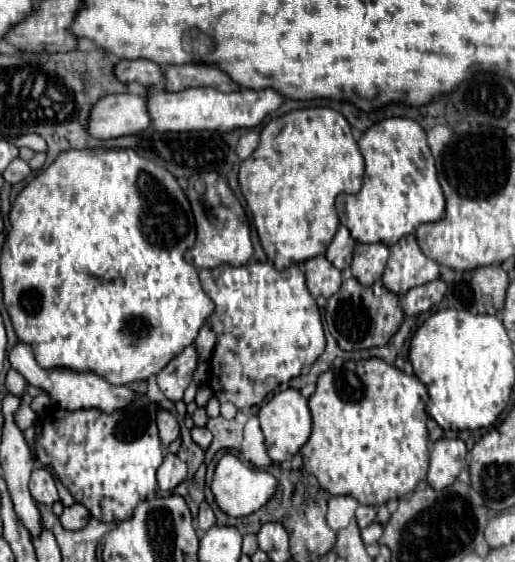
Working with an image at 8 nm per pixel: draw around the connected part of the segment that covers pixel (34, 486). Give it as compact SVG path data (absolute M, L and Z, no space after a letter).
M35 468L33 470L31 482L29 482L29 492L31 492L33 500L39 502L39 504L51 506L53 502L59 500L55 480L53 480L53 476L45 468Z

